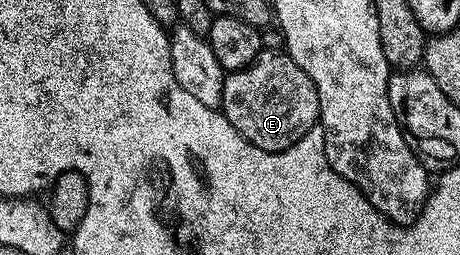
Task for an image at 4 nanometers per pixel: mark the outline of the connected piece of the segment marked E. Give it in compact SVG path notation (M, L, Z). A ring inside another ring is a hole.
M262 48L260 55L247 67L232 70L223 83L219 106L243 139L268 153L297 145L311 127L318 125L321 116L315 83L311 83L307 71L303 71L289 53L277 49Z

